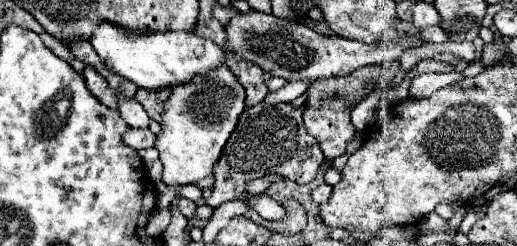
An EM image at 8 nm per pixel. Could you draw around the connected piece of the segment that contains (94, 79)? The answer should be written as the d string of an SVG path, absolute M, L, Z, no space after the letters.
M85 66L83 78L85 78L87 88L93 92L93 96L97 96L105 106L109 106L109 108L113 108L113 110L117 108L117 100L115 100L113 90L109 88L107 80L105 80L93 66Z

